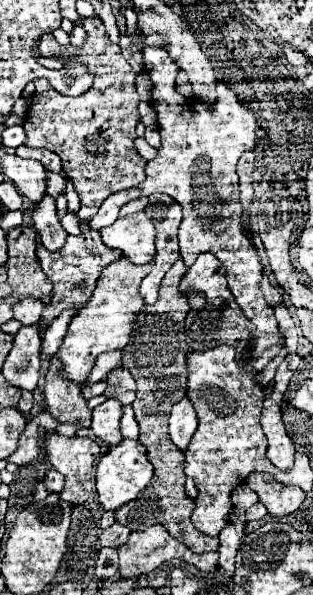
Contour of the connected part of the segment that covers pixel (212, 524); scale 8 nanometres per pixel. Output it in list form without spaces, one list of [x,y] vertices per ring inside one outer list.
[[[281,344],[265,350],[265,358],[259,358],[247,370],[237,364],[233,346],[215,346],[203,352],[189,352],[187,366],[187,398],[193,402],[199,428],[185,452],[185,474],[195,480],[199,496],[195,498],[195,510],[191,514],[193,526],[207,536],[219,536],[229,524],[231,492],[255,472],[255,458],[265,456],[265,434],[259,424],[263,408],[263,388],[255,382],[255,374],[277,356]]]

